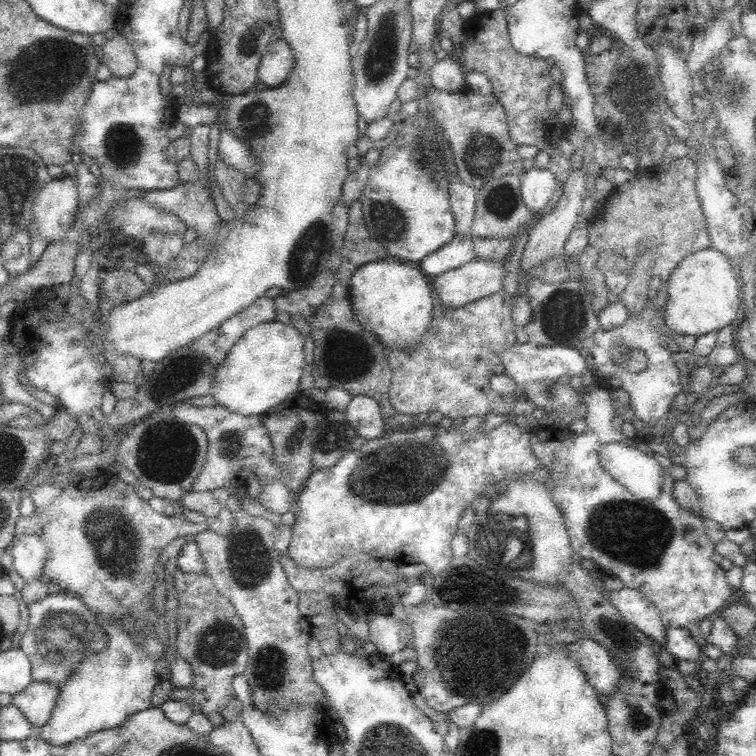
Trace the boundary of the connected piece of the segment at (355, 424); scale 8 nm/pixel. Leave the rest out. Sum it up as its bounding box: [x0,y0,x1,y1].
[344,394,384,440]

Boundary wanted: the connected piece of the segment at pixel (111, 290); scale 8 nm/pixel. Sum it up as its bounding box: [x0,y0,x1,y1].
[100,270,150,306]

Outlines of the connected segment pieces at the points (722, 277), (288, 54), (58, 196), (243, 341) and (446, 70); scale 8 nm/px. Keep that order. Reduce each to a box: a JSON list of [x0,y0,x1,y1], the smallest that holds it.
[[666,250,742,338],[258,38,294,86],[28,174,80,242],[210,322,308,416],[428,54,466,92]]

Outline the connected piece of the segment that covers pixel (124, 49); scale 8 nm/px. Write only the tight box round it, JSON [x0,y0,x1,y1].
[100,30,138,78]

